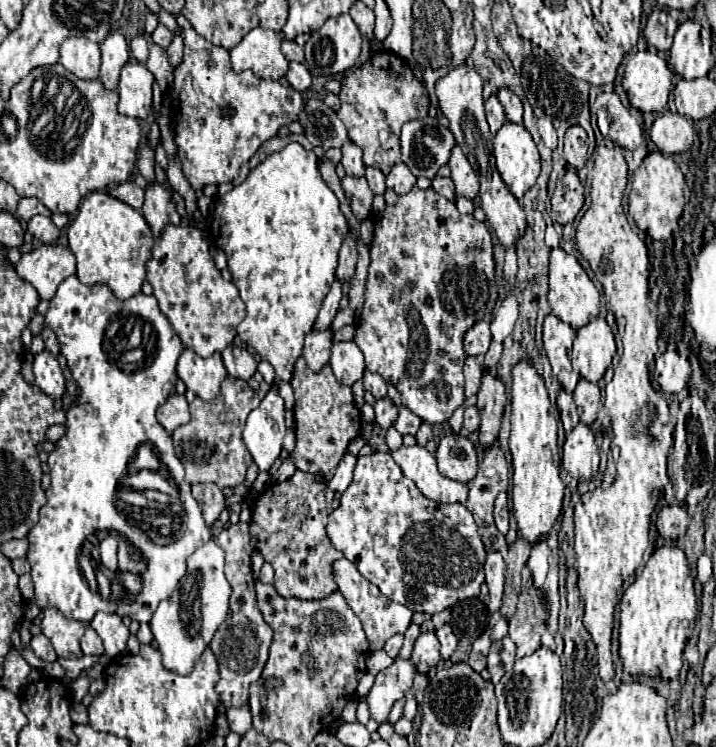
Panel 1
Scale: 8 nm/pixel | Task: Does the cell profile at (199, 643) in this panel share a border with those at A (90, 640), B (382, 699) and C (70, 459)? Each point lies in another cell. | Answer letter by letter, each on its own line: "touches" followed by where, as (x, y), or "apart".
A: apart
B: apart
C: touches (181, 579)

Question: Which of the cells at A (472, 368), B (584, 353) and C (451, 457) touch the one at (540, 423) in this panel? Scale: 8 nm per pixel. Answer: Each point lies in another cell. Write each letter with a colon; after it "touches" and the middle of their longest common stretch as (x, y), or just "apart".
A: apart
B: apart
C: apart

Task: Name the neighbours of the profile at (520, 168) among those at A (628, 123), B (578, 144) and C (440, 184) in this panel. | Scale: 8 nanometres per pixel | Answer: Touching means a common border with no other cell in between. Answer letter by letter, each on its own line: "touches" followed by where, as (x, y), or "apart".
A: apart
B: apart
C: apart

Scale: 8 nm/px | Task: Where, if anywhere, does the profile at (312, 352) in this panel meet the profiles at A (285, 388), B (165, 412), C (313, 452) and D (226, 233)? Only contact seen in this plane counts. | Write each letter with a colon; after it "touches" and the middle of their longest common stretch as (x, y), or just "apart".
A: apart
B: apart
C: touches (310, 369)
D: touches (303, 342)

